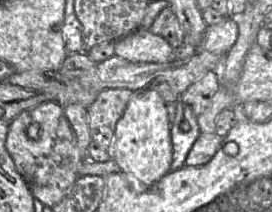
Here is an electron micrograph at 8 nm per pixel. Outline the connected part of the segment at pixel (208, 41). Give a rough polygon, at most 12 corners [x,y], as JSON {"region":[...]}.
{"region":[[237,18],[207,26],[199,50],[224,56],[238,38]]}

